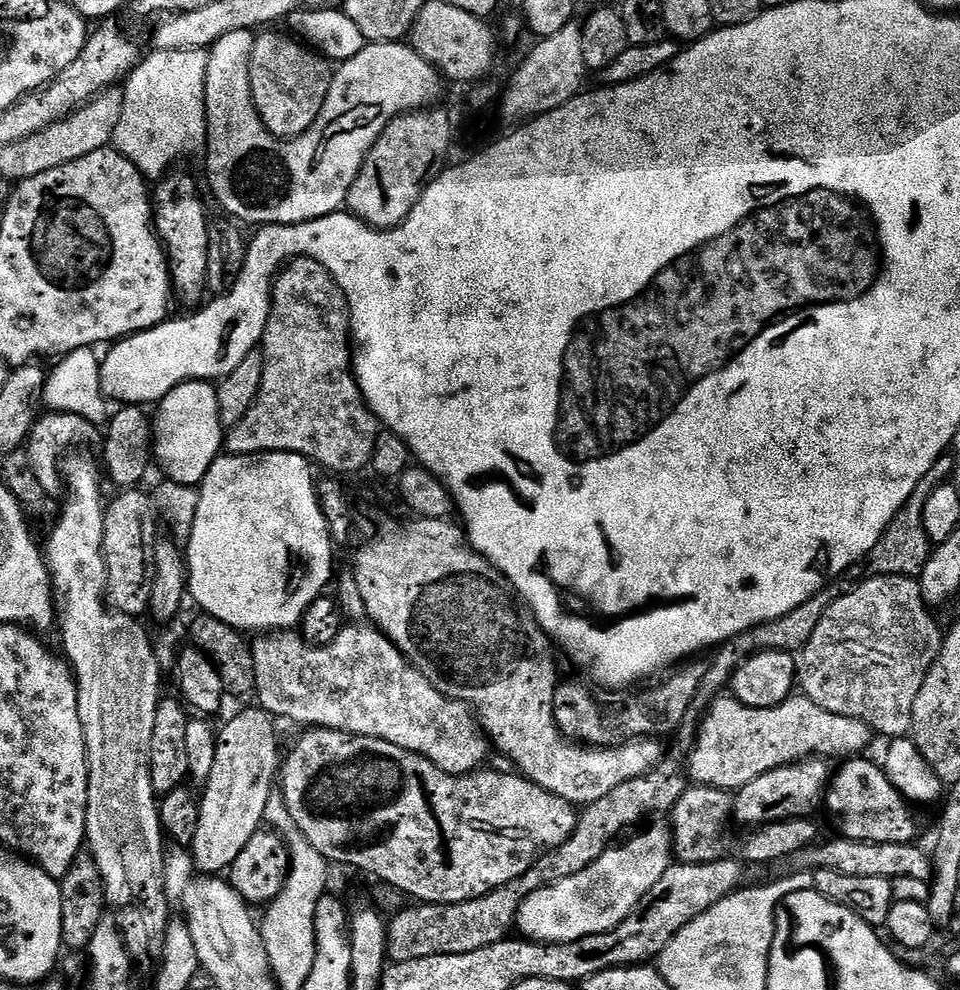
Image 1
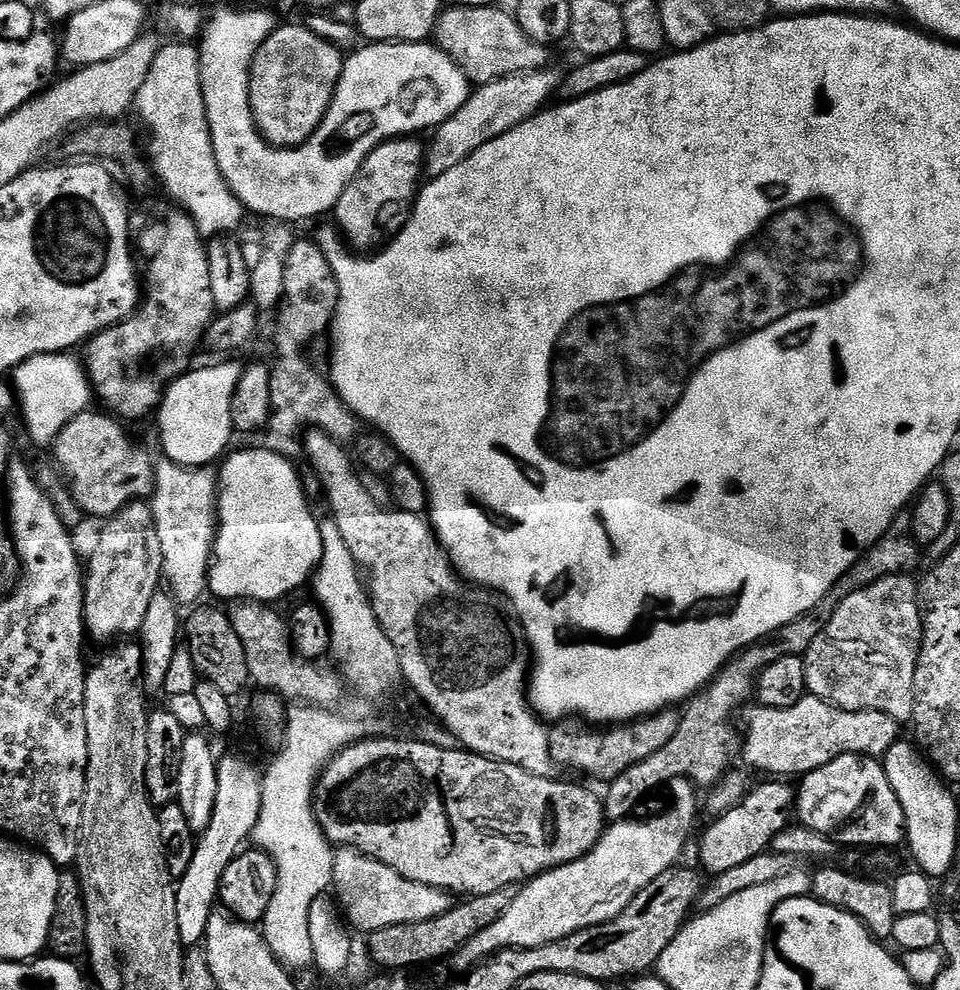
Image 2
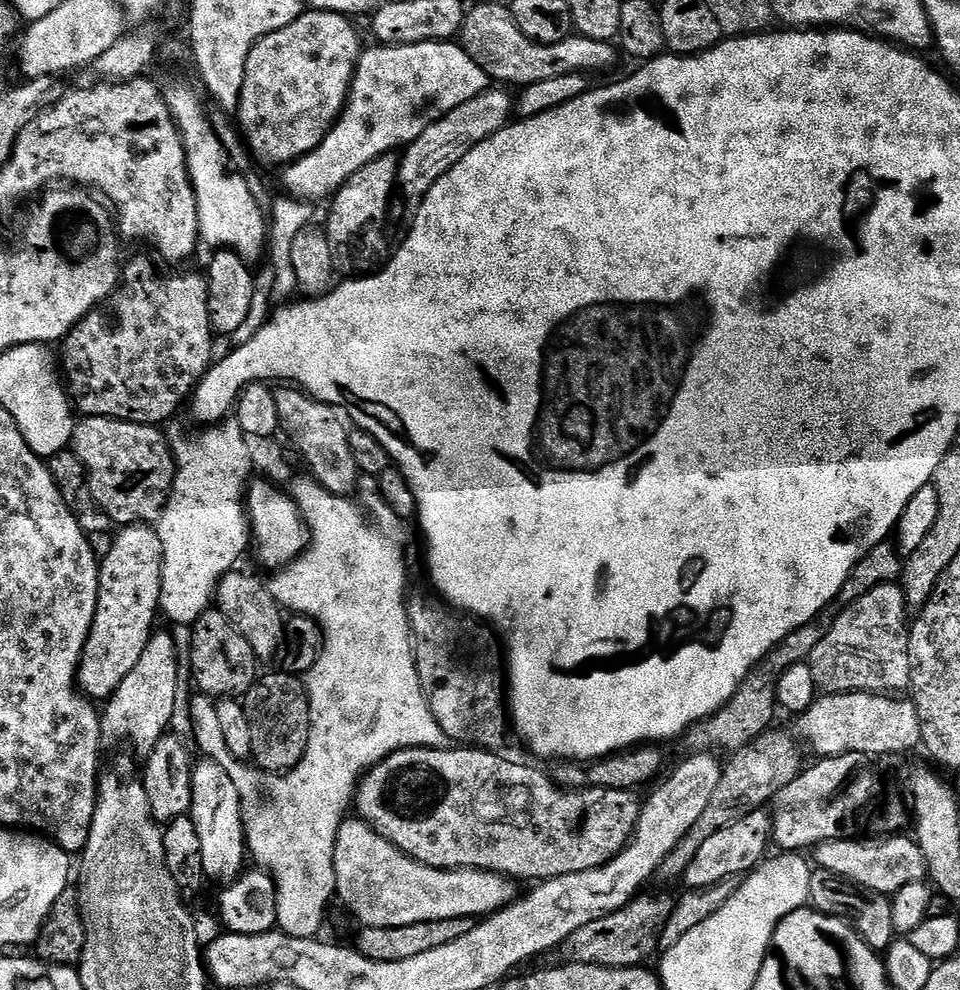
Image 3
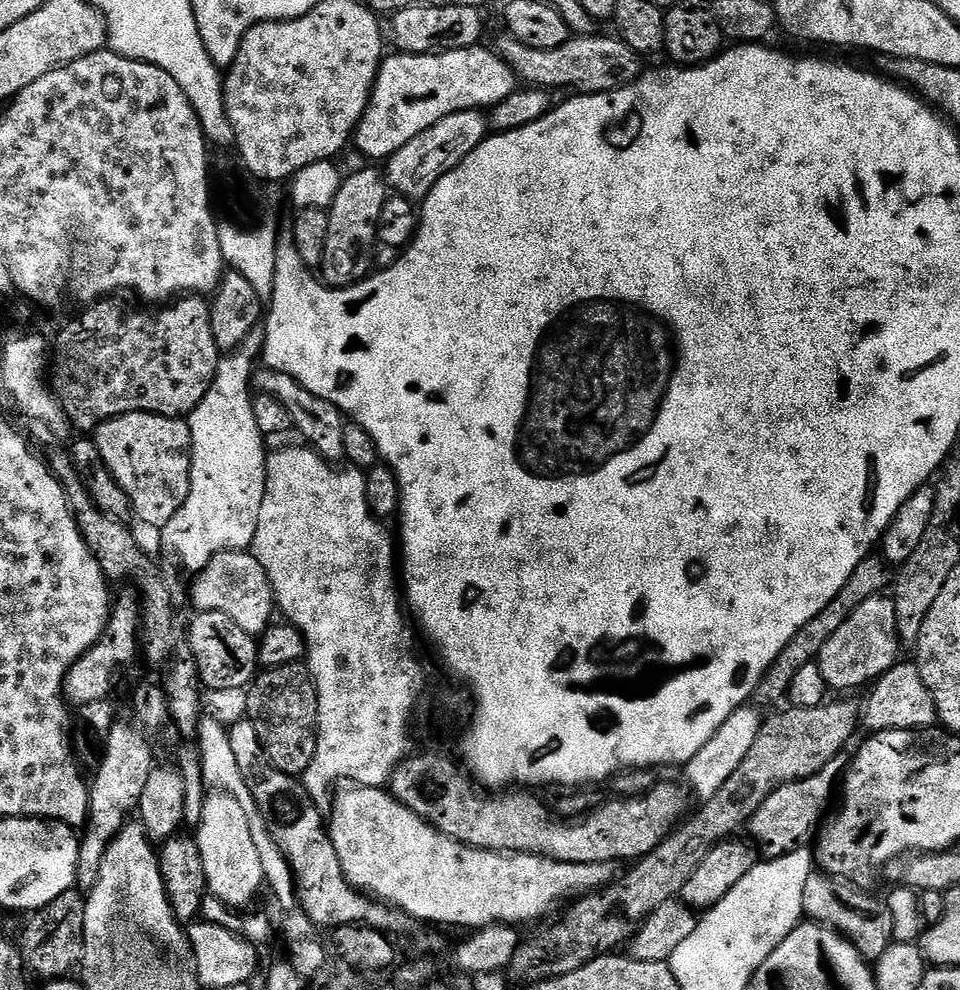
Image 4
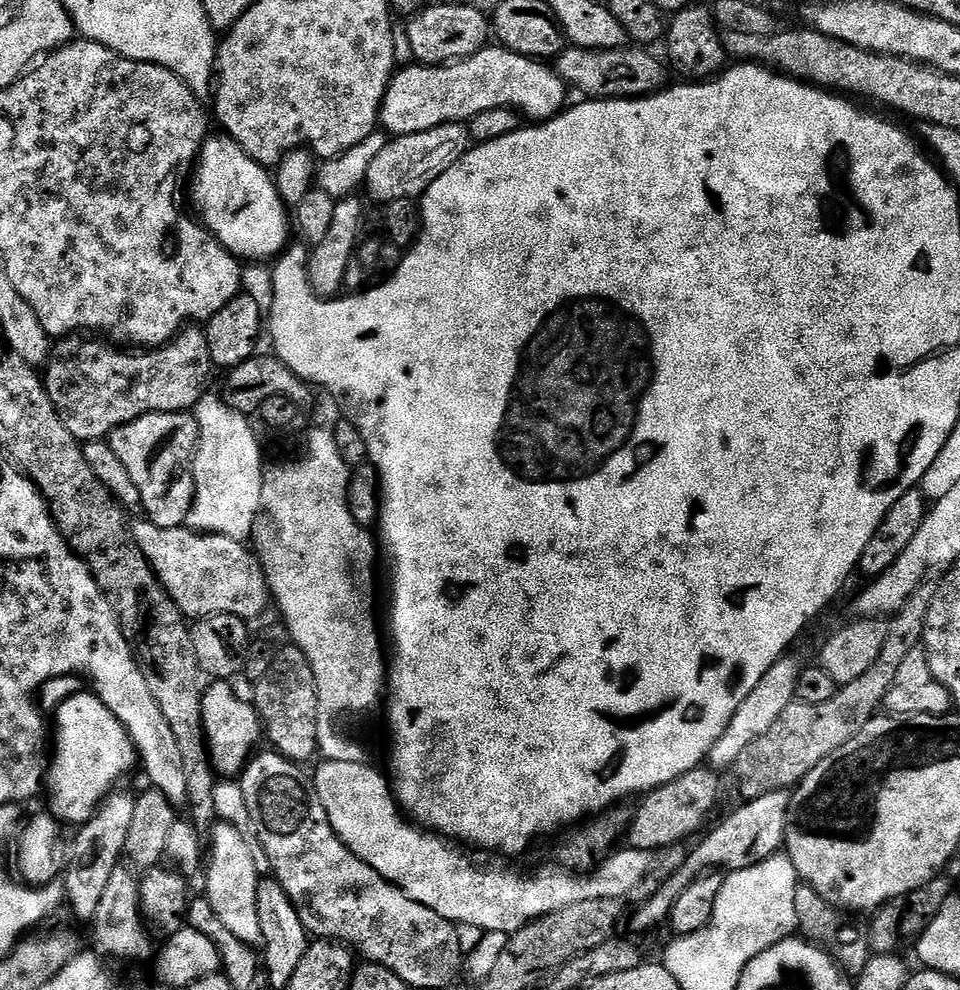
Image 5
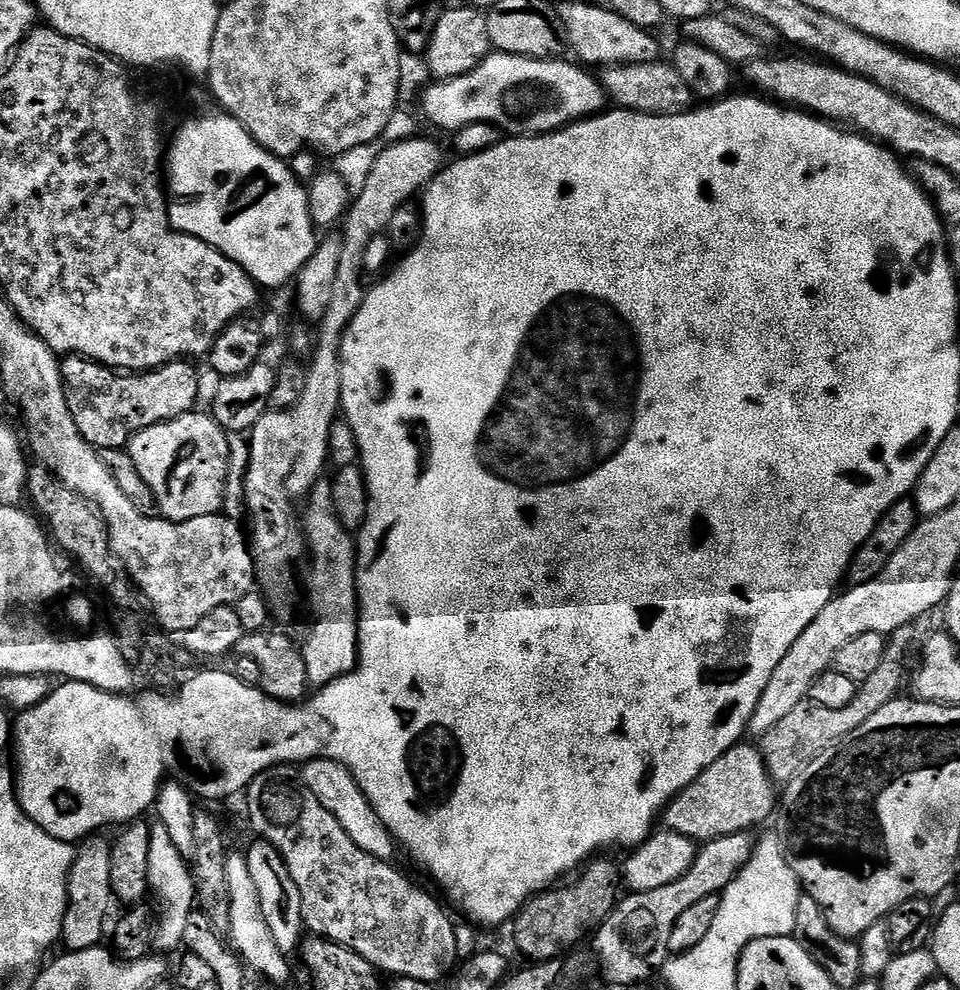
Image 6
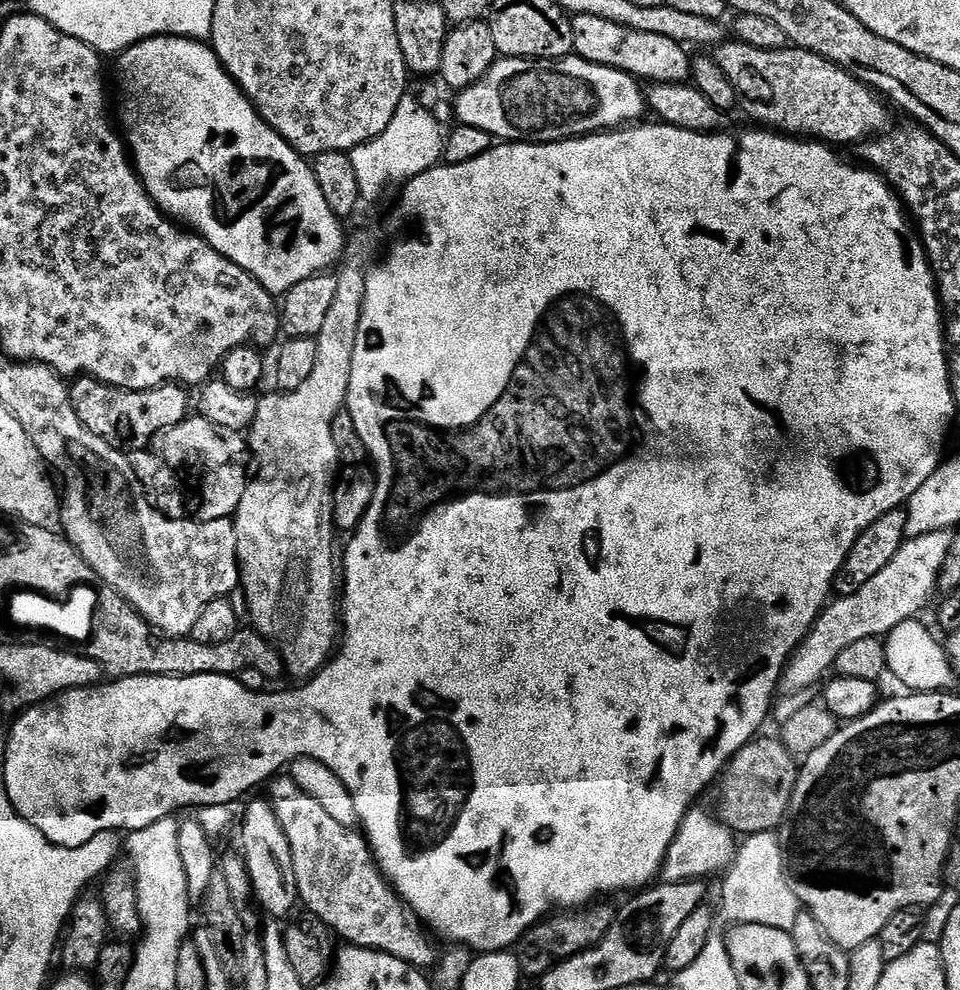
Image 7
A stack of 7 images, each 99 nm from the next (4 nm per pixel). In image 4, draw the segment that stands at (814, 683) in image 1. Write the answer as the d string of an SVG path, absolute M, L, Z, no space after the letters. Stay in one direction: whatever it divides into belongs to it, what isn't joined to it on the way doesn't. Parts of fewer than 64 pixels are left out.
M884 594L866 598L866 602L862 602L862 606L842 622L842 627L832 635L830 642L822 646L818 657L822 678L832 690L871 685L898 662L899 656L896 655L900 647L902 641L896 635L896 611L892 599Z

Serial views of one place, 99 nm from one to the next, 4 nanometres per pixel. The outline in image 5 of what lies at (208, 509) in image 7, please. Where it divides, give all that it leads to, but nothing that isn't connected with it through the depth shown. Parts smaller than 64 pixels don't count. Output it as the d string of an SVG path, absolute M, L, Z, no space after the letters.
M155 412L123 424L111 433L108 443L134 484L146 518L162 529L183 527L192 508L195 491L191 481L181 482L180 470L191 463L200 438L196 419L183 412Z

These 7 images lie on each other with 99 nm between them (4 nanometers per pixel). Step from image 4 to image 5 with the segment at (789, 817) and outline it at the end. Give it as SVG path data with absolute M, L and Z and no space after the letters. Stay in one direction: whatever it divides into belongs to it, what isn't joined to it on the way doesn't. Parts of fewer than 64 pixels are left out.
M787 791L762 794L758 798L741 803L717 828L707 831L701 844L696 845L685 855L684 862L671 876L661 883L659 890L639 905L640 909L632 916L632 928L636 932L652 932L660 923L672 915L672 907L687 887L700 876L713 870L737 872L750 866L766 862L766 858L777 855L784 848L786 834L786 814L790 796Z

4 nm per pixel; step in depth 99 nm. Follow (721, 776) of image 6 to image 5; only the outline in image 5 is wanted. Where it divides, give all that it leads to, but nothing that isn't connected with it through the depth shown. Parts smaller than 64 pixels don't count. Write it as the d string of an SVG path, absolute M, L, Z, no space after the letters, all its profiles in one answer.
M701 766L674 778L674 782L663 784L660 788L647 793L639 801L636 817L626 833L629 848L646 850L656 854L673 846L683 845L687 836L705 831L708 819L716 808L716 776L711 767Z

